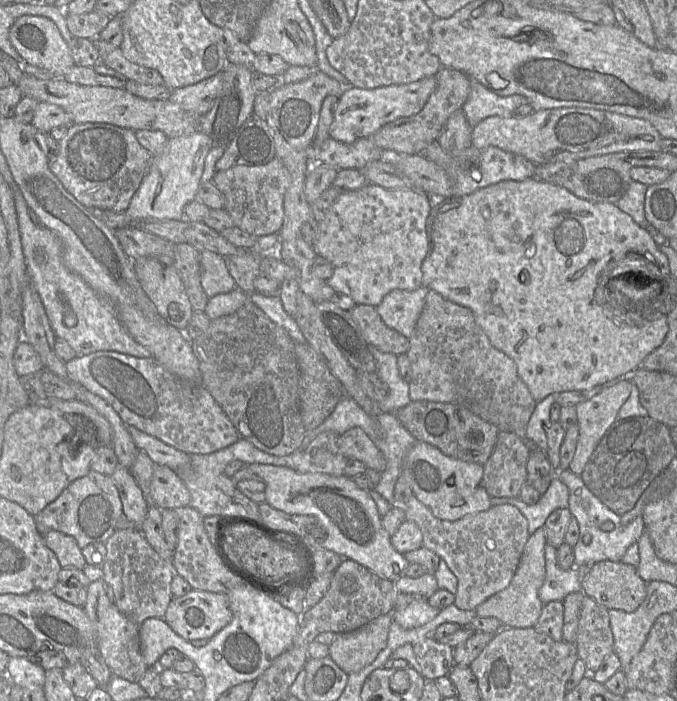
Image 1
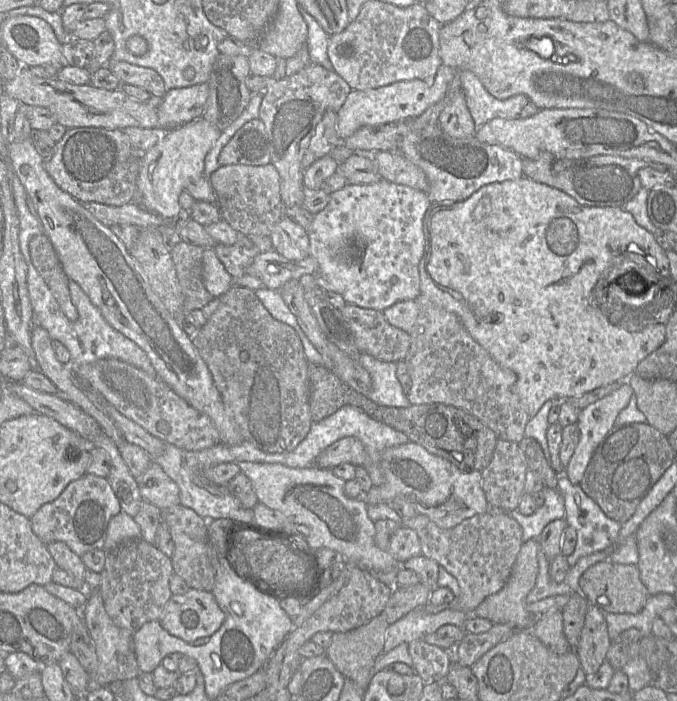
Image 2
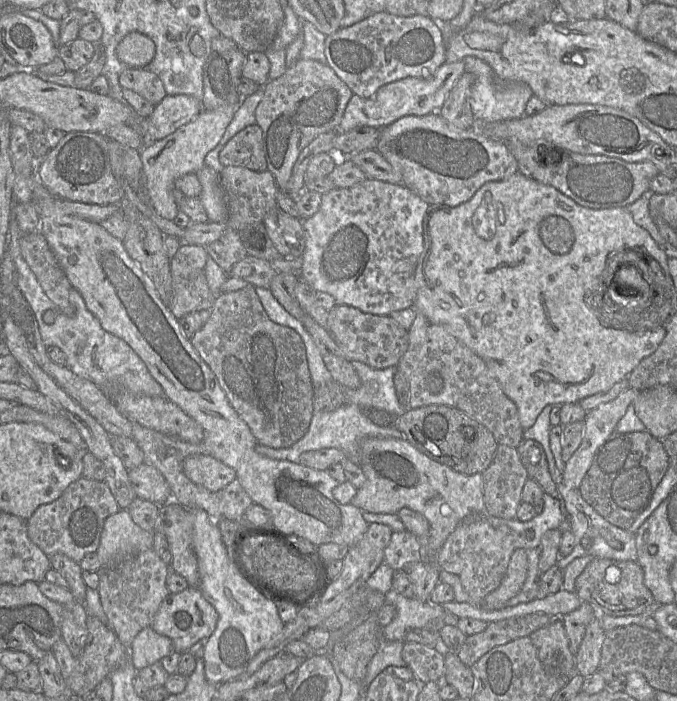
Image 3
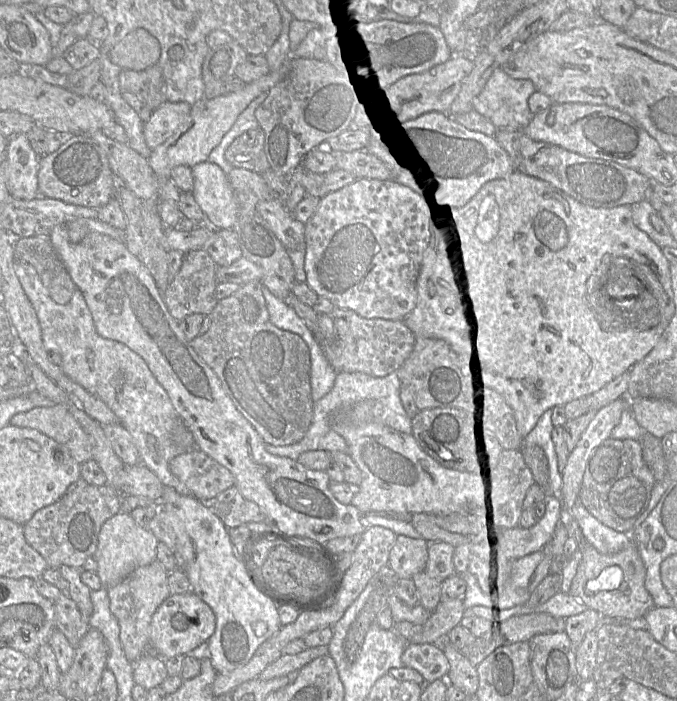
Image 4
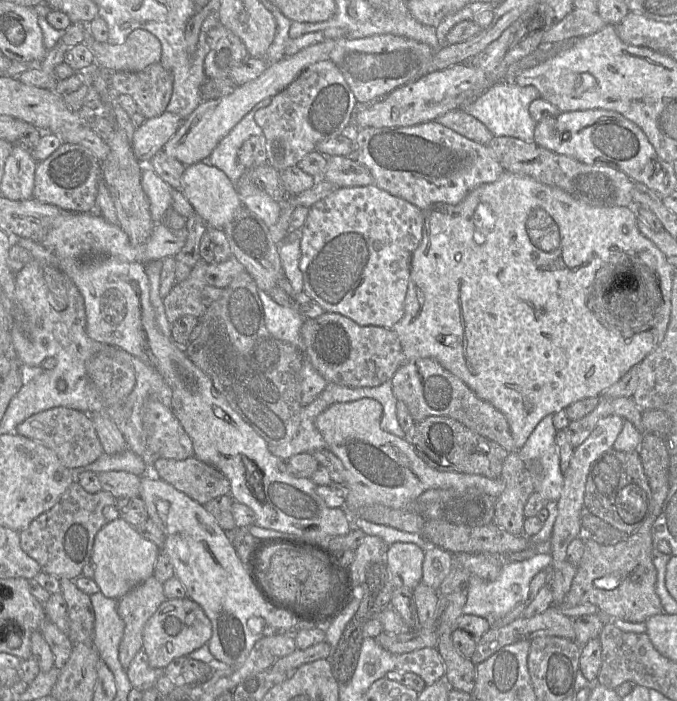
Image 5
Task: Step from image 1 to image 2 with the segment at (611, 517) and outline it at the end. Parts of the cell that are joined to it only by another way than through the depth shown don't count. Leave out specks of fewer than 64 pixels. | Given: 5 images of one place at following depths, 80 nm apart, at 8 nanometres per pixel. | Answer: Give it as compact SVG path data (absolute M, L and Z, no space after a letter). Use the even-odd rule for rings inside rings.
M566 473L562 474L562 476L558 478L558 489L564 496L566 523L568 526L573 527L577 532L575 550L572 554L567 556L567 561L570 567L572 567L581 557L608 548L612 536L605 531L604 526L607 525L608 520L615 524L618 524L618 522L607 517L596 502L583 492L579 484L571 483Z

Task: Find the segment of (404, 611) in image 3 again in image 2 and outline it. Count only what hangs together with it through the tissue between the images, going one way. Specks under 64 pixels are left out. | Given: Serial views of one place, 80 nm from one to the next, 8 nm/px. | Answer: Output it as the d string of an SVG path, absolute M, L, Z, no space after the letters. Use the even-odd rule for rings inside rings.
M415 608L389 625L380 655L388 653L401 643L420 640L426 634L436 632L443 625L452 624L463 629L468 617L468 613L461 609L448 608L437 614L430 614L425 612L423 608Z

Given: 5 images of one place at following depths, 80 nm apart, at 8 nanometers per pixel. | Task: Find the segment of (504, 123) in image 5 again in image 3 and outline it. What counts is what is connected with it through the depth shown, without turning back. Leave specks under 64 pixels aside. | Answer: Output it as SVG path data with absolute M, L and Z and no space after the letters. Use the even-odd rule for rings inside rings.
M466 57L461 62L464 63L465 72L474 75L470 106L477 123L491 124L525 116L526 104L534 95L526 83L498 80L488 64L475 57Z

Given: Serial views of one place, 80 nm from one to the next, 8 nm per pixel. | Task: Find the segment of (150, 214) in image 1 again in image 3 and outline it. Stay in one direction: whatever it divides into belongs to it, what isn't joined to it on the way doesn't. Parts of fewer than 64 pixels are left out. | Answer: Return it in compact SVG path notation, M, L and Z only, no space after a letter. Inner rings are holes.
M239 105L224 106L216 110L202 110L189 123L167 137L145 144L140 151L147 193L156 212L173 221L179 211L173 196L174 184L179 175L196 173L204 166L205 157L220 142Z

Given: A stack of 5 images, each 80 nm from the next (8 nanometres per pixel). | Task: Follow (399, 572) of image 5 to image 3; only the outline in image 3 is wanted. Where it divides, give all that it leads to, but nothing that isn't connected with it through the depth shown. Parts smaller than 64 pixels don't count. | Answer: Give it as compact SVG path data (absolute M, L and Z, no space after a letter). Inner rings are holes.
M407 530L393 532L389 544L384 549L384 563L398 571L420 560L423 560L423 547L418 537Z

